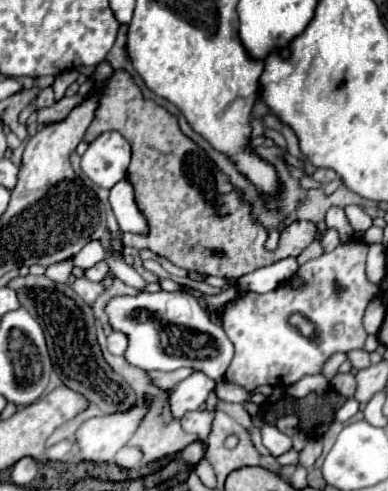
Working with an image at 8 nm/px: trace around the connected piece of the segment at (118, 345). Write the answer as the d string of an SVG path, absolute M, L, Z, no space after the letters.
M111 332L109 338L107 338L107 350L109 350L111 354L115 354L115 356L123 356L125 348L127 348L127 338L125 338L125 334L121 334L121 332Z

